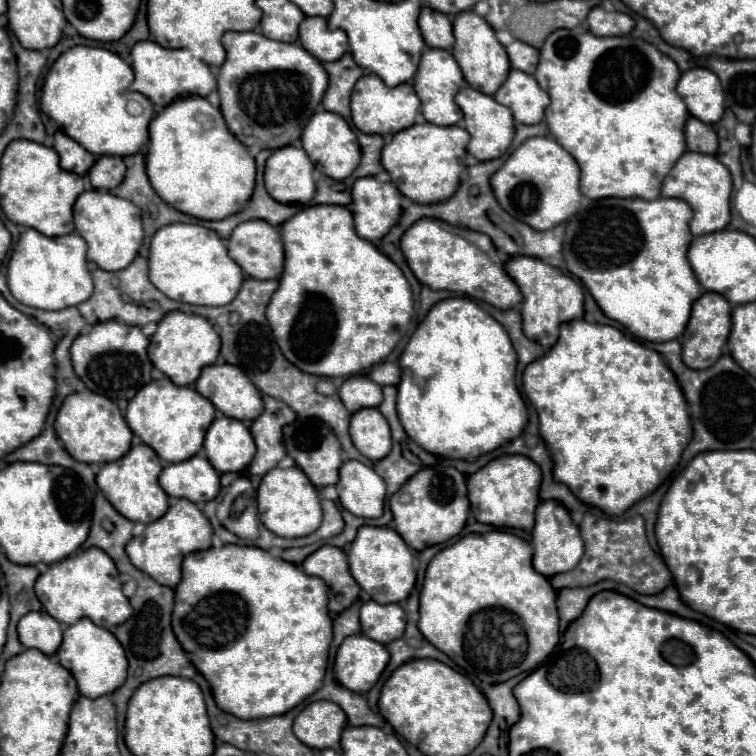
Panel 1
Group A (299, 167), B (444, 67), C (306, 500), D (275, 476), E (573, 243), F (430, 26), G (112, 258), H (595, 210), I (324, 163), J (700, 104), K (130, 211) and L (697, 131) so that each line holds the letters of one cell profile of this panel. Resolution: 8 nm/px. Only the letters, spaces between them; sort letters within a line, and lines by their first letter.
A
B
C D
E H
F
G K
I
J
L

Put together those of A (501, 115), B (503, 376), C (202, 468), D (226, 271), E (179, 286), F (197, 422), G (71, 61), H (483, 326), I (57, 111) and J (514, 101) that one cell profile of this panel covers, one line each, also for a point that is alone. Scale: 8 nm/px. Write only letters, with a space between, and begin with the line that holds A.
A
B H
C
D E
F
G I
J

